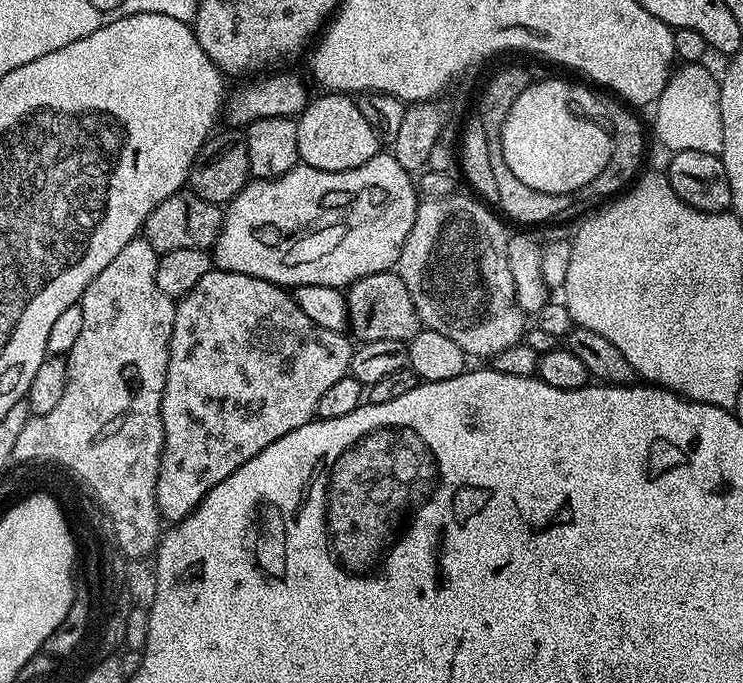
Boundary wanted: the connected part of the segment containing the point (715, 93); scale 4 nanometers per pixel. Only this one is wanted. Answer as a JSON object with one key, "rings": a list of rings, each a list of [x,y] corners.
{"rings":[[[688,62],[677,67],[655,102],[656,136],[669,153],[682,150],[702,150],[715,156],[723,153],[720,86],[717,77],[712,77],[704,66],[700,62]]]}

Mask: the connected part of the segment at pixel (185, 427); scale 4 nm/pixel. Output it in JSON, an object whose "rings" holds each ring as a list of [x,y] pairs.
{"rings":[[[219,270],[207,272],[198,281],[198,286],[194,286],[194,290],[179,297],[174,314],[174,330],[170,334],[168,369],[166,370],[166,382],[160,407],[160,417],[164,427],[164,449],[160,455],[160,469],[156,483],[156,505],[161,517],[169,525],[185,520],[199,506],[204,495],[215,484],[222,482],[222,478],[234,474],[234,470],[238,470],[238,466],[250,462],[250,458],[254,458],[254,454],[266,450],[266,446],[270,446],[270,442],[278,442],[278,438],[282,438],[282,434],[290,434],[290,430],[298,430],[298,426],[309,424],[316,416],[318,401],[322,399],[323,392],[333,382],[338,382],[338,378],[349,375],[353,349],[353,341],[344,332],[326,330],[326,326],[318,326],[318,322],[310,322],[310,318],[306,318],[306,314],[302,314],[302,310],[296,304],[295,295],[289,289],[281,288],[279,284],[266,282],[262,278],[254,278],[250,274]]]}

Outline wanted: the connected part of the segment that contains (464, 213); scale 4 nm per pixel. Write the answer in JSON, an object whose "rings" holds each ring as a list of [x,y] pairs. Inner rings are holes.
{"rings":[[[460,195],[430,196],[417,203],[414,226],[410,226],[410,234],[406,234],[395,271],[406,284],[414,309],[420,315],[420,323],[427,331],[446,334],[450,342],[458,342],[465,357],[491,358],[506,350],[506,346],[521,343],[526,331],[526,316],[516,301],[514,278],[510,278],[510,232],[504,229],[505,221],[495,211],[492,213],[487,203],[471,195]]]}

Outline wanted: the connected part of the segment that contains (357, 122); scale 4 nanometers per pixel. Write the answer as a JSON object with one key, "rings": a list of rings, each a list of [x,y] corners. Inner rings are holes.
{"rings":[[[342,92],[320,94],[317,100],[316,97],[309,99],[296,120],[296,129],[299,163],[314,166],[318,170],[354,170],[354,166],[370,162],[370,158],[382,151],[382,137],[376,133],[374,126],[370,126],[370,122],[366,122],[355,99]]]}

